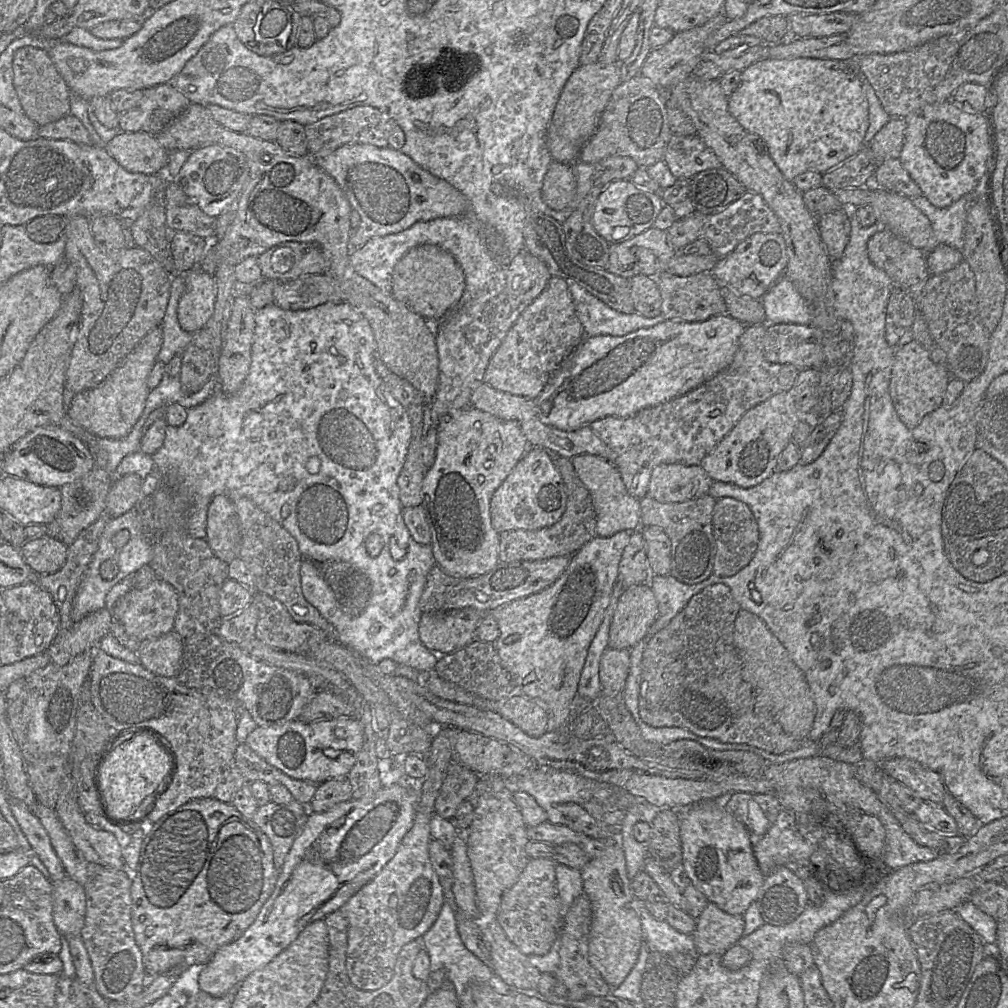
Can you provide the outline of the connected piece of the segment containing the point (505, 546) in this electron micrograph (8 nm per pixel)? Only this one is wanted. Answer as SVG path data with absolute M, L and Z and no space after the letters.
M555 455L555 465L565 485L567 503L561 519L538 530L511 530L499 535L499 562L545 560L572 556L596 535L596 511L589 491L577 476L571 459Z

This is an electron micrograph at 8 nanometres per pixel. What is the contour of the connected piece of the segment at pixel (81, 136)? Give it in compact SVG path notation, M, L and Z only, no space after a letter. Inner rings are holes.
M70 114L54 122L39 126L38 136L46 139L69 140L82 145L93 144L83 123Z

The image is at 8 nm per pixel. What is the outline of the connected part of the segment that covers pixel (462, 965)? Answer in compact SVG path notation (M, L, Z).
M448 903L443 905L438 919L422 936L421 941L430 958L430 970L446 970L447 980L453 984L458 997L472 982L490 985L494 971L465 947L458 931L456 913Z

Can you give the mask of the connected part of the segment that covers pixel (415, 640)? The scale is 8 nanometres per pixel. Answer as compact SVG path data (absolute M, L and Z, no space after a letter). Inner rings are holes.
M405 527L404 536L409 543L401 544L401 547L399 547L397 543L398 550L405 550L405 555L401 559L394 559L391 555L390 544L384 543L381 553L375 557L374 561L372 561L370 569L361 571L369 579L370 597L364 611L359 616L351 617L343 611L337 595L325 581L317 563L305 558L301 566L302 591L306 600L335 628L337 642L351 649L358 656L374 665L377 665L383 659L391 659L398 665L411 666L421 673L429 673L437 663L439 655L427 649L420 640L419 622L421 620L422 611L419 602L426 584L428 573L434 566L436 566L436 561L431 546L418 544L411 537L407 527ZM375 623L380 624L379 631L377 633L370 633L369 629Z

